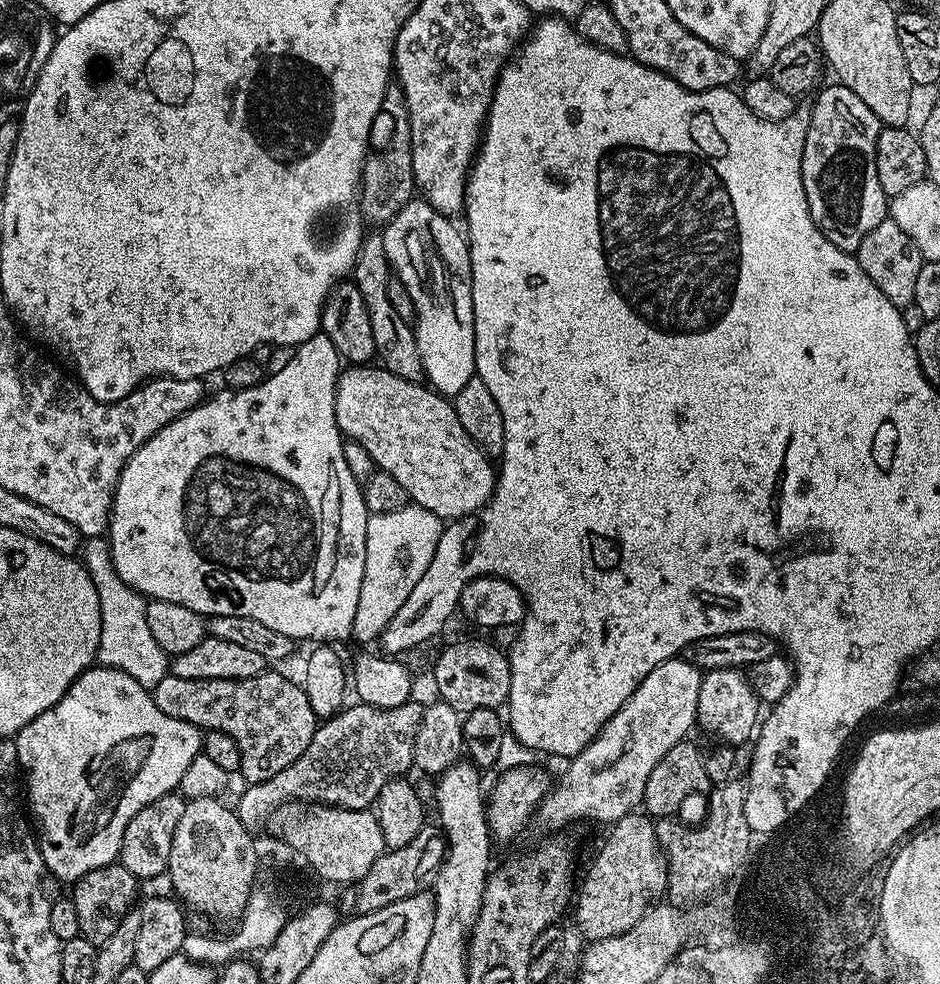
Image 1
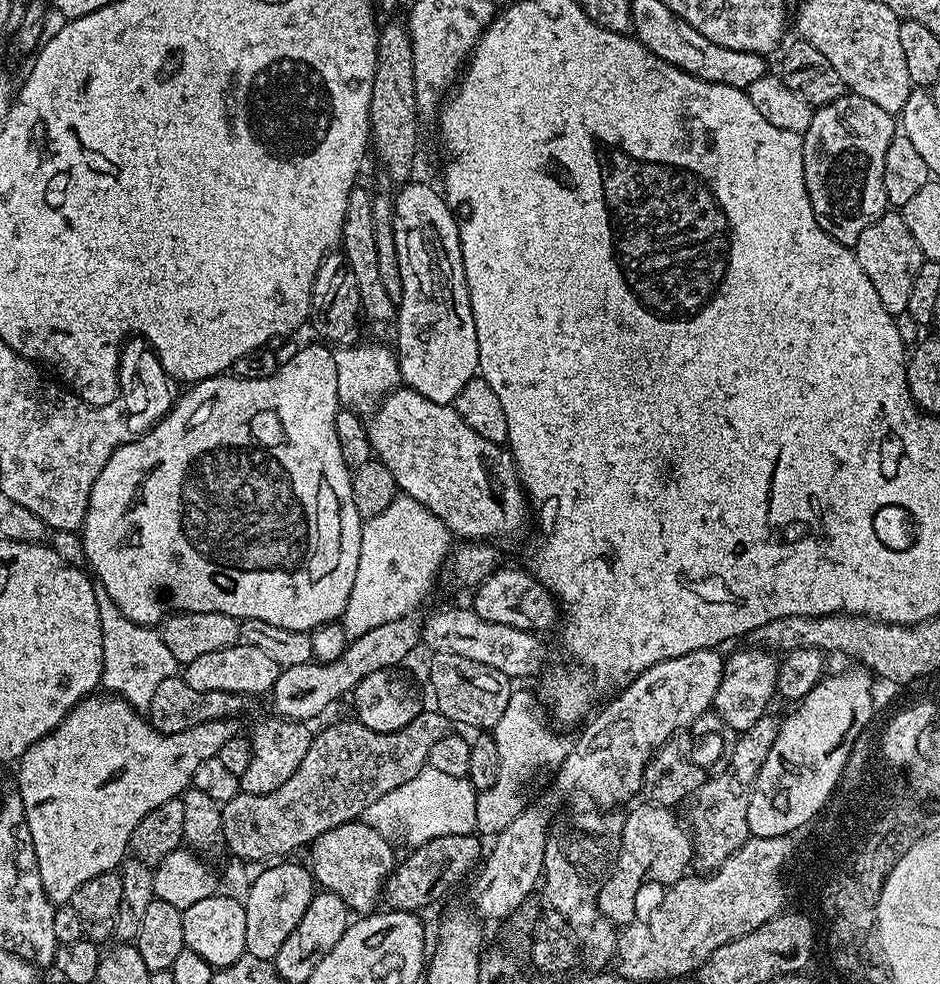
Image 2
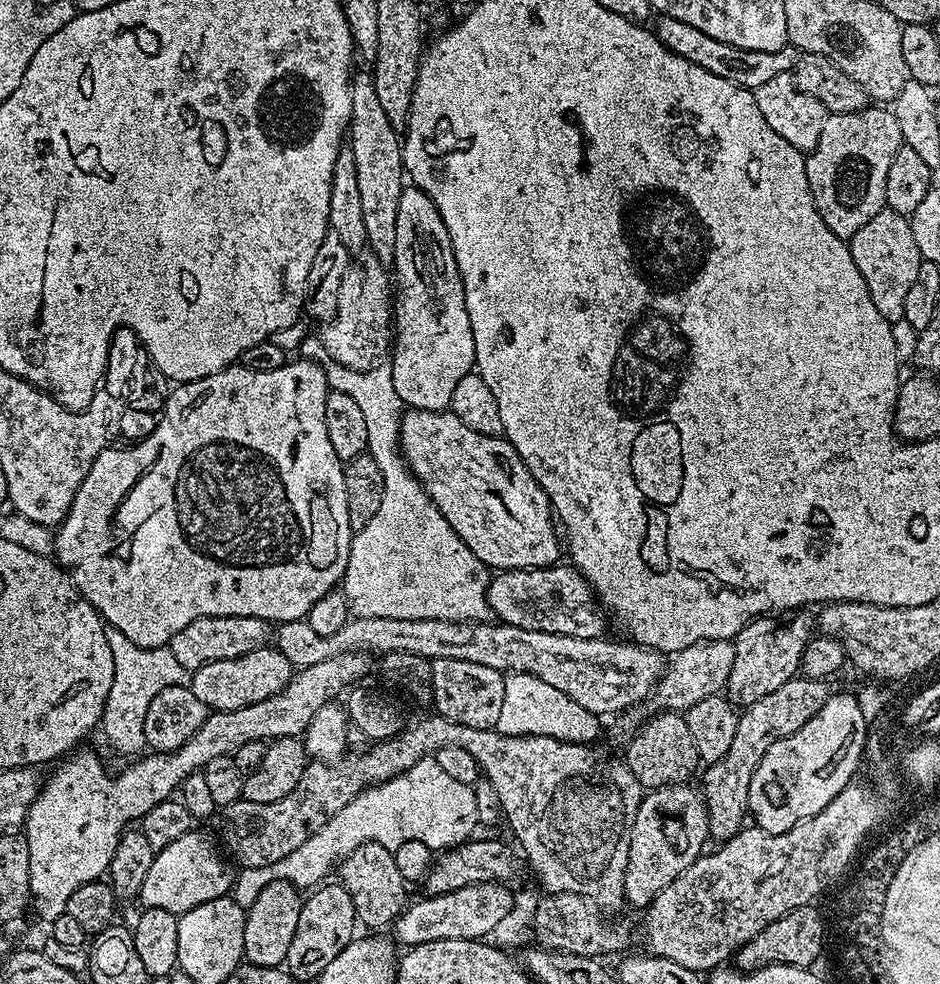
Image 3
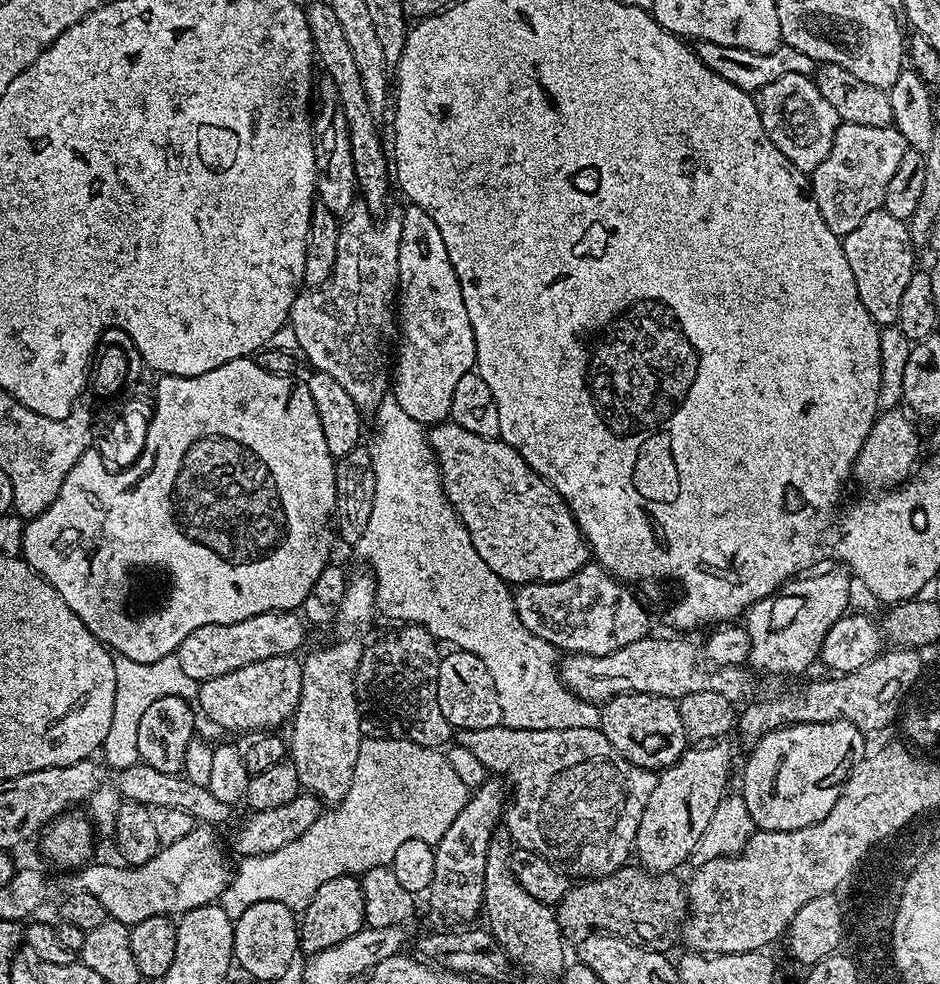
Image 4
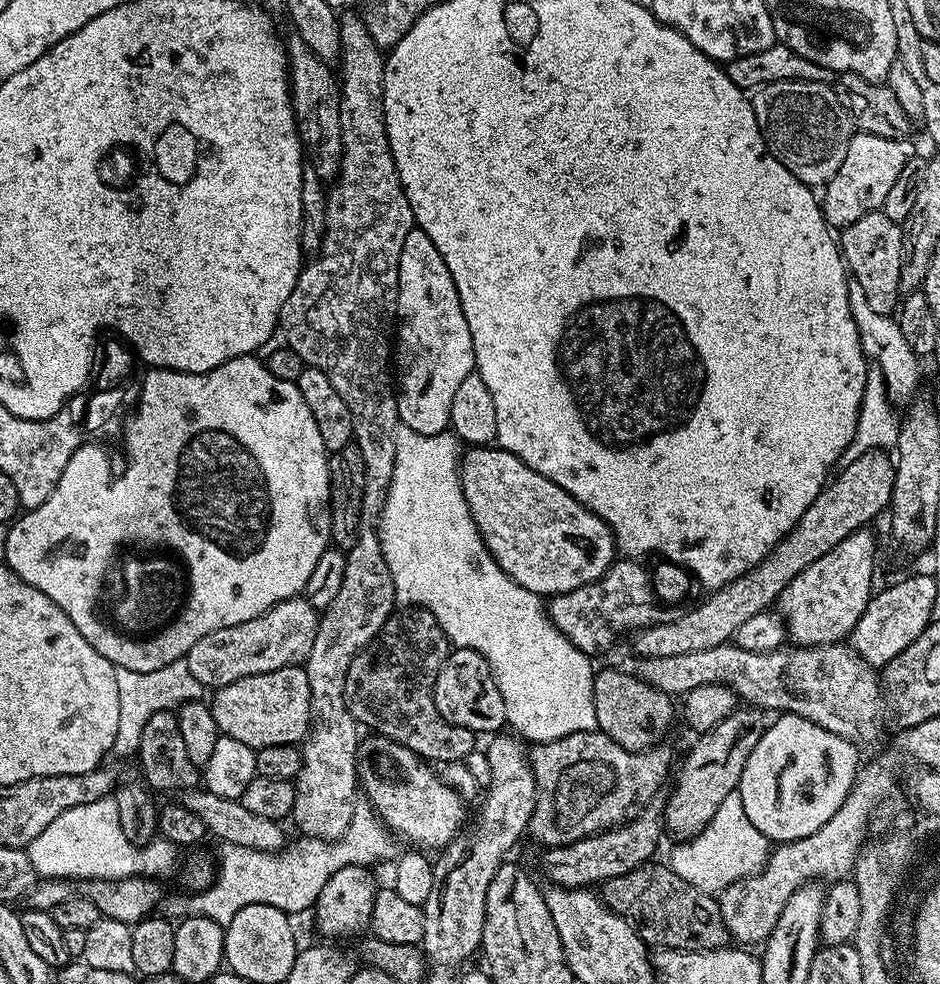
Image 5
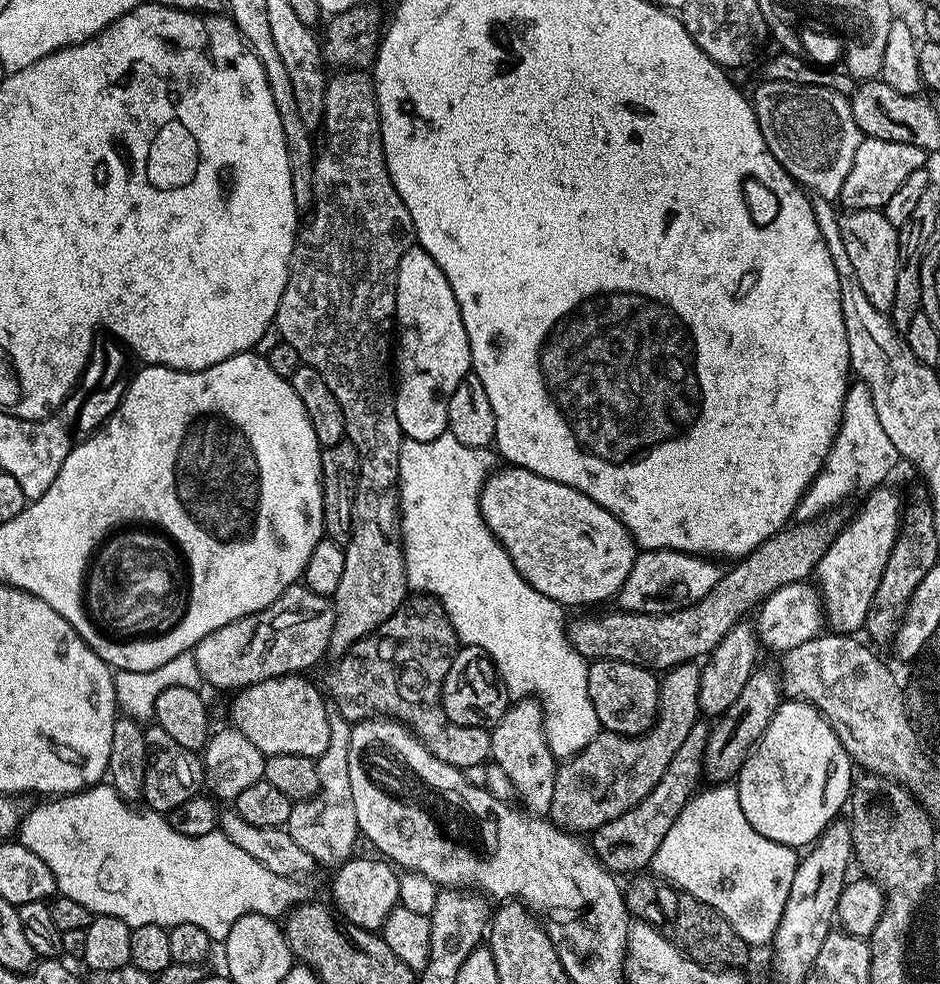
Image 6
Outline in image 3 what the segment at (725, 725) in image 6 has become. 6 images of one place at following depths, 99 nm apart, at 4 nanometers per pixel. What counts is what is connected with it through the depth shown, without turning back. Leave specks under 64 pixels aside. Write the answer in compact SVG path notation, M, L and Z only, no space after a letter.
M685 782L651 789L638 806L634 830L630 830L630 854L624 875L624 899L629 905L647 909L656 895L705 851L704 843L710 840L708 815L703 795L692 786Z

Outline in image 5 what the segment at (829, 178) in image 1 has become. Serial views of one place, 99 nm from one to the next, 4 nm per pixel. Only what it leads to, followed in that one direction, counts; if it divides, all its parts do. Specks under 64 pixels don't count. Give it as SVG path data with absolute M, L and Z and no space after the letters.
M862 131L852 135L846 158L842 158L842 166L838 166L838 174L834 174L834 178L830 178L822 188L824 220L829 228L842 230L858 222L858 218L883 209L887 192L894 187L902 166L906 166L906 162L910 162L914 155L910 141L908 138L882 138L878 134Z

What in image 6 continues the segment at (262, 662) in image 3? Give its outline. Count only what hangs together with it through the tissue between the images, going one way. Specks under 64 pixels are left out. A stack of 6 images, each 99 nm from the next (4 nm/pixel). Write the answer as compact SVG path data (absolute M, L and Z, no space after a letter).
M307 675L279 676L241 688L232 700L231 727L238 729L265 757L274 754L321 756L330 744L330 711L326 696L307 680Z

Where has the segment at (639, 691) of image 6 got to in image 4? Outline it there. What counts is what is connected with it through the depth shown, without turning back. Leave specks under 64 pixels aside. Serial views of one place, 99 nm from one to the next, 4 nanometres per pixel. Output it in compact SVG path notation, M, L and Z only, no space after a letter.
M631 692L607 701L600 708L599 729L606 734L606 738L614 746L614 750L618 750L618 754L622 754L622 758L634 762L634 766L653 770L663 770L670 767L674 762L678 762L678 758L682 758L682 754L690 747L686 726L682 726L679 703L670 698L662 698L658 694L634 694Z

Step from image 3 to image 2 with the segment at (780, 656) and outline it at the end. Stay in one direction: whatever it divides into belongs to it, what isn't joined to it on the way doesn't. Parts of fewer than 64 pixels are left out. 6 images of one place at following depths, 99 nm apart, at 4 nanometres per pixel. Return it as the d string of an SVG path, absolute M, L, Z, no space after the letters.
M745 646L741 652L730 655L724 662L722 680L718 682L712 708L722 717L733 733L739 734L750 730L768 711L768 703L777 695L776 666L778 660L771 652L762 648Z

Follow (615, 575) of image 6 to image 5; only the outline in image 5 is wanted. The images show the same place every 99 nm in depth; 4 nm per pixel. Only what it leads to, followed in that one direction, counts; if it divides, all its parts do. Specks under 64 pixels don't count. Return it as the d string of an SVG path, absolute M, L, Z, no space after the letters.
M469 447L460 462L460 485L466 506L494 562L498 562L500 569L518 582L518 586L530 590L535 596L551 598L578 590L578 586L586 586L602 578L612 561L617 559L618 549L612 539L612 531L602 518L578 503L566 490L562 490L562 486L550 482L550 478L538 474L538 470L526 466L522 458L502 447Z

